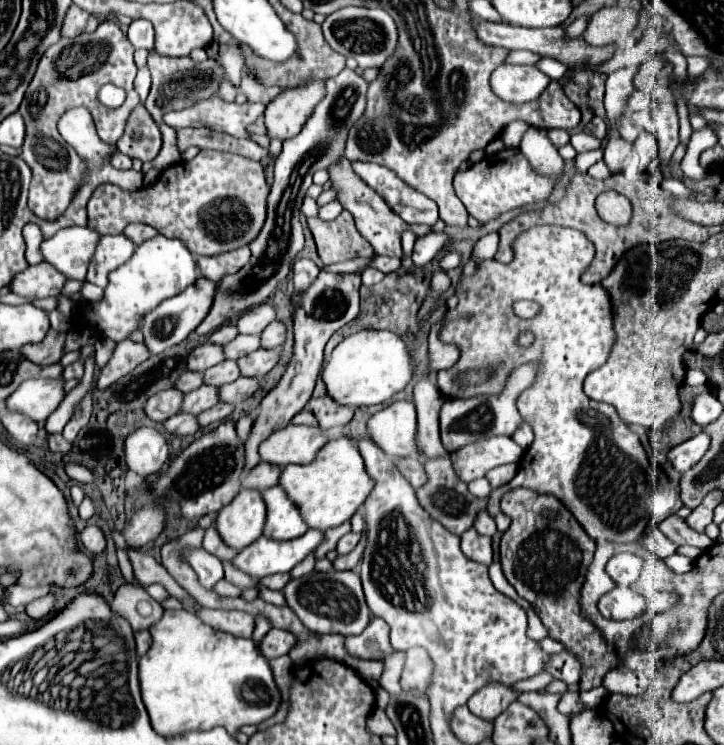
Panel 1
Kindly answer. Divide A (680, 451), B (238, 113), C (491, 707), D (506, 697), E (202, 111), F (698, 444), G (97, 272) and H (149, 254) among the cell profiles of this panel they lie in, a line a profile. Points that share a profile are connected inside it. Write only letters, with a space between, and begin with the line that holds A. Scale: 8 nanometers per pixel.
A F
B E
C D
G
H

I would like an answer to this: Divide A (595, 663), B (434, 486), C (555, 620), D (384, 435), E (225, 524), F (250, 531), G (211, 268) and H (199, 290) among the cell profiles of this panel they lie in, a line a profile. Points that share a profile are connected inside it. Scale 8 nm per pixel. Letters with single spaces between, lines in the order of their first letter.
A C
B
D
E F
G
H

